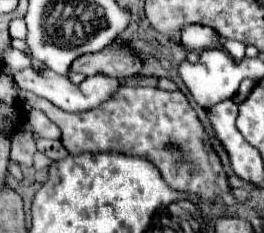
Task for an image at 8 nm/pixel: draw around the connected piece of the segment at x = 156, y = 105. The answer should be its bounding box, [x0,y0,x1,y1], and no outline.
[18,85,235,205]

